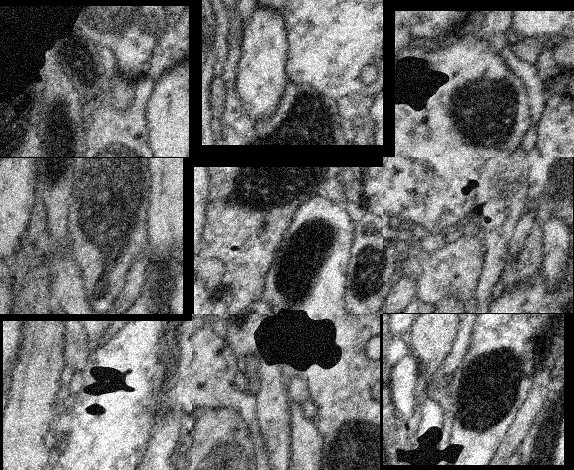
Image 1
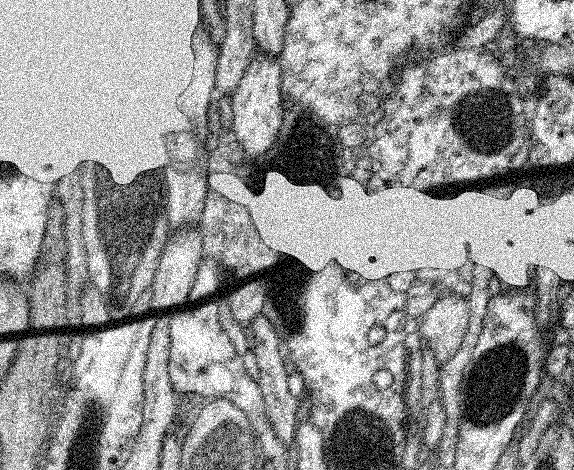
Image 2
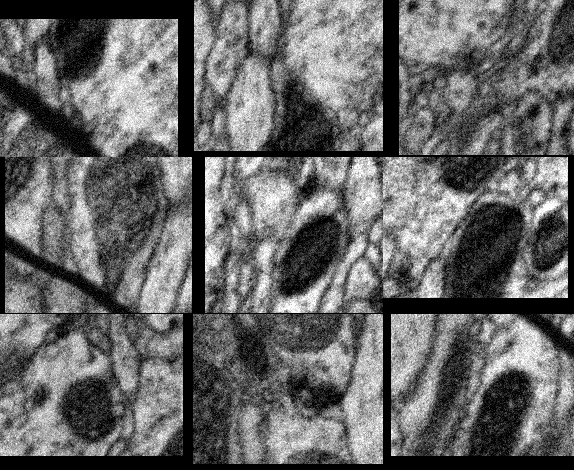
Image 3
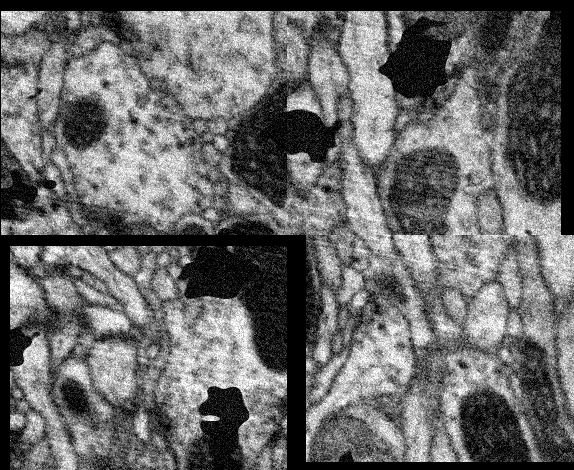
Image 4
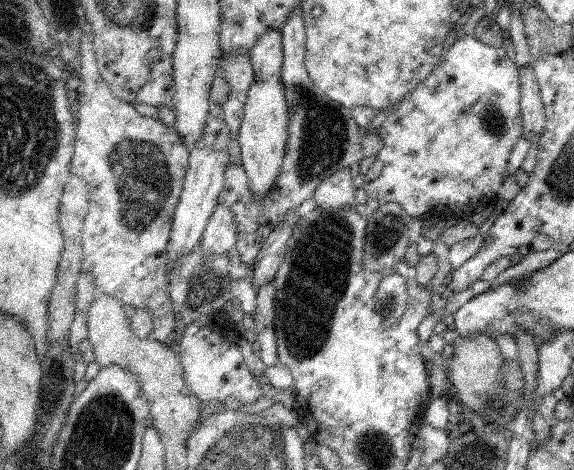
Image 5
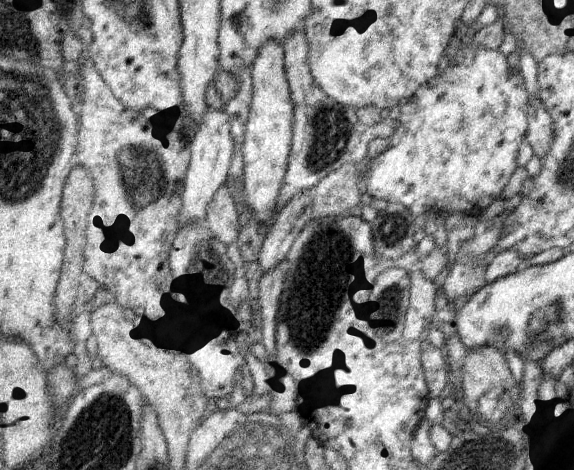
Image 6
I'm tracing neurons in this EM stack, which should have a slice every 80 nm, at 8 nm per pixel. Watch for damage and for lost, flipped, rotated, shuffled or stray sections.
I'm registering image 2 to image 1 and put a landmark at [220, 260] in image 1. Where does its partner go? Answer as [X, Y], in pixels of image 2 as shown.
[221, 264]

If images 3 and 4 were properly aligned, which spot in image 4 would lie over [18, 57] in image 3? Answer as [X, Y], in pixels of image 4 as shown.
[354, 325]

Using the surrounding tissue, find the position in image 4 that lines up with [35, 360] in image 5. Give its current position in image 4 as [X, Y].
[557, 352]

